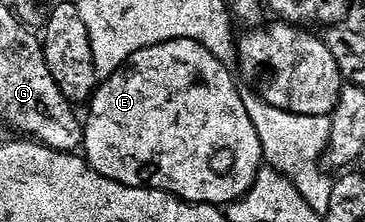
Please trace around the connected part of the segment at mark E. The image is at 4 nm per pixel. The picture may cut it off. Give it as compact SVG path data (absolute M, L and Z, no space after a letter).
M168 39L131 53L131 57L122 67L115 69L115 73L97 83L96 90L88 100L89 116L84 116L83 119L83 158L111 181L119 181L132 187L153 187L157 191L168 191L170 195L186 199L189 203L224 205L233 199L240 199L256 177L257 168L262 166L263 156L255 125L251 125L251 117L247 117L247 109L243 109L241 91L239 86L237 87L238 80L233 80L228 71L226 64L219 62L207 49L203 49L203 45L190 39Z

